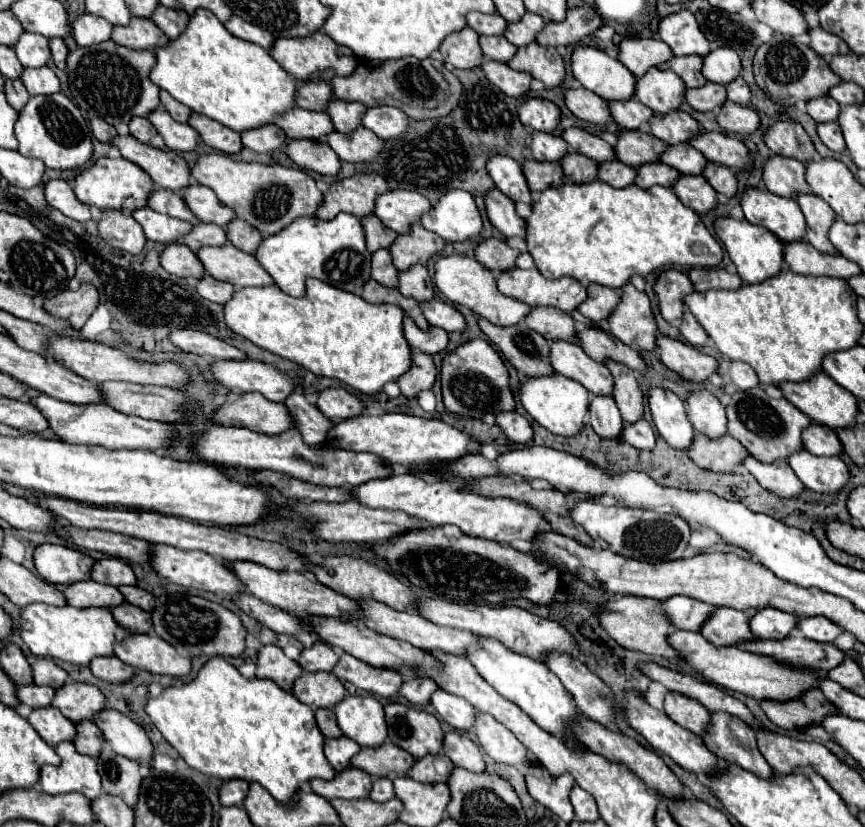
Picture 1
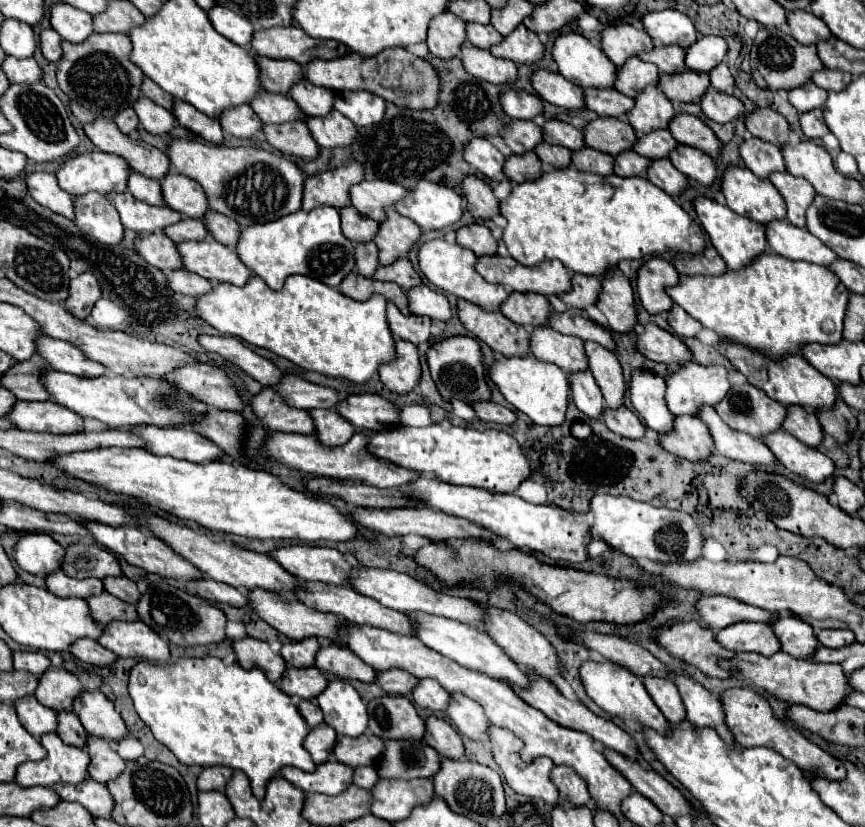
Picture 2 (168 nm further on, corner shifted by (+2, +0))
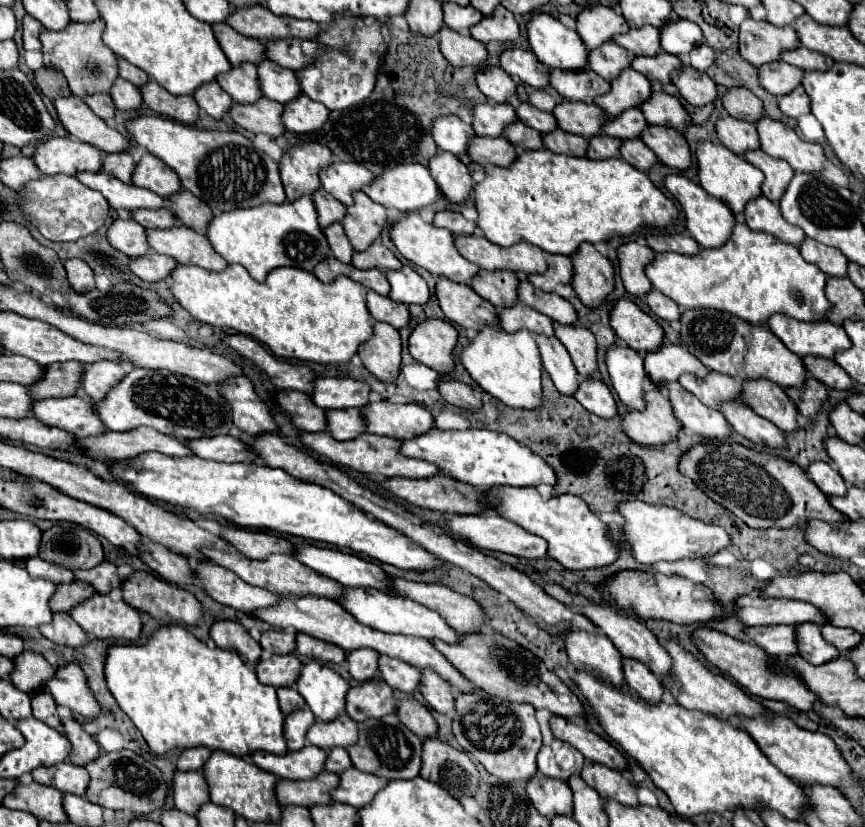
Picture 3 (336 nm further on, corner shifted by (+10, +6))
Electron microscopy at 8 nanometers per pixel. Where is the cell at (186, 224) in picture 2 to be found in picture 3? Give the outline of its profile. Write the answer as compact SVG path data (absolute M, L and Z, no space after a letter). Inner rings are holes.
M137 209L137 213L131 213L131 217L145 229L171 229L181 225L181 221L177 221L177 217L173 217L173 213L167 209Z

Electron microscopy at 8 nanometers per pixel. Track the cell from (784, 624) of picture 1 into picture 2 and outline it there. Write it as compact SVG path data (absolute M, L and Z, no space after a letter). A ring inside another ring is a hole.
M793 615L781 617L771 627L773 627L775 635L779 637L783 651L789 653L791 657L809 659L813 655L813 651L817 651L817 647L819 647L819 639L817 639L813 627L805 621L801 621L799 617L793 617Z

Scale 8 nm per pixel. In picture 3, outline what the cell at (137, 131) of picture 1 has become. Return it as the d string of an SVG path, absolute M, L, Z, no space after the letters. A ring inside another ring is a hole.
M97 93L97 95L87 97L85 103L93 109L93 113L95 113L97 117L101 117L101 119L105 119L105 121L109 121L109 119L115 117L115 105L113 105L113 99L111 99L109 95Z

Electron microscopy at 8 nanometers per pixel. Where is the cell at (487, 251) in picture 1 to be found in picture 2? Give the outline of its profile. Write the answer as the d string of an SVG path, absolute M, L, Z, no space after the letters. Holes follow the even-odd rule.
M477 223L465 225L465 227L459 227L455 235L457 235L457 243L471 249L477 257L497 253L497 241L485 225L477 225Z

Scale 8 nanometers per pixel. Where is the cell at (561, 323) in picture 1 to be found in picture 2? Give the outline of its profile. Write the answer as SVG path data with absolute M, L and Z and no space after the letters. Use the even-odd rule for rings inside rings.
M513 291L503 303L501 313L513 323L533 329L533 325L545 325L549 319L549 301L539 293Z

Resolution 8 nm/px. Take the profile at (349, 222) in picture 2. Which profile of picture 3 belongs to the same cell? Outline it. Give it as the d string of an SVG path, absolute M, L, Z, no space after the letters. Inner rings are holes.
M325 189L315 191L313 201L317 205L321 227L329 227L329 225L333 225L333 221L343 221L345 219L347 207L341 205L335 197L329 197L329 193L325 193Z

